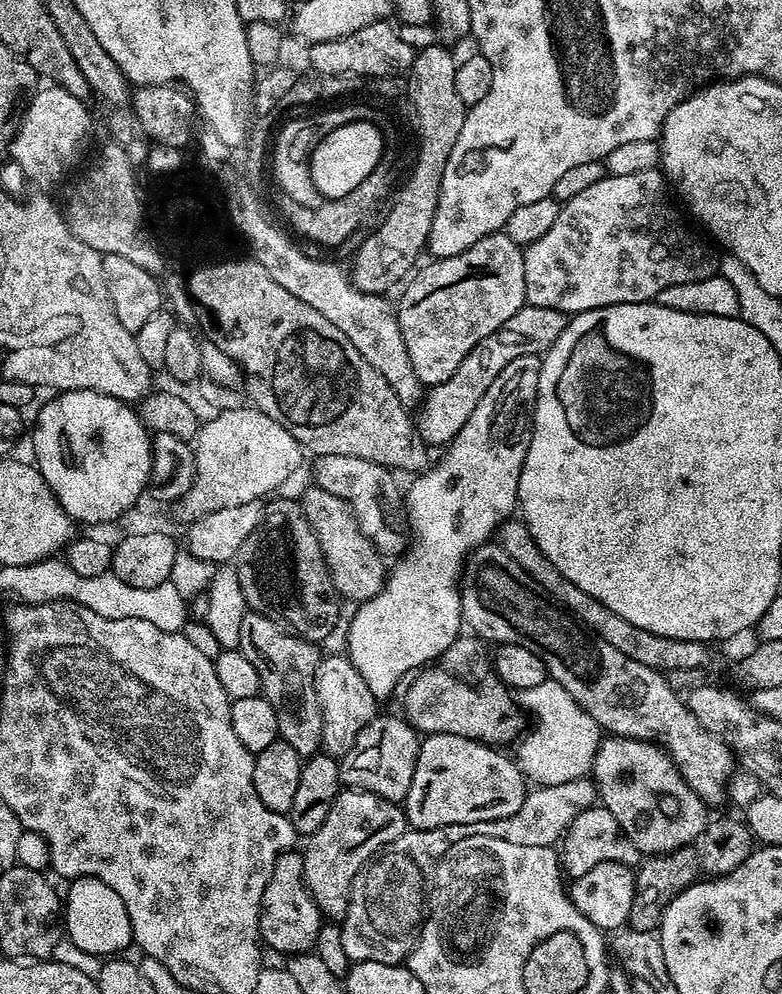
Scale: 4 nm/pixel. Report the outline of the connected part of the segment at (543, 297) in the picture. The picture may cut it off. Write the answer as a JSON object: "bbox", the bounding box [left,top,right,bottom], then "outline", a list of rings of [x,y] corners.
{"bbox":[524,167,714,314],"outline":[[[659,167],[638,174],[610,176],[605,174],[594,186],[586,186],[582,194],[574,194],[560,205],[554,226],[524,248],[527,303],[550,306],[565,314],[575,314],[615,304],[647,304],[655,301],[666,286],[698,282],[713,275],[714,256],[695,236],[688,232],[682,217],[668,201],[666,177]]]}

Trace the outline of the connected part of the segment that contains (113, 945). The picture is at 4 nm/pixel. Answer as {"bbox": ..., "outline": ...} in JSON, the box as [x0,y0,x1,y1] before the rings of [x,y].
{"bbox":[62,876,134,958],"outline":[[[77,876],[72,880],[70,894],[62,902],[62,924],[67,939],[72,940],[74,946],[86,950],[86,954],[111,958],[123,953],[123,948],[131,949],[134,944],[126,902],[122,902],[106,882],[93,876]]]}

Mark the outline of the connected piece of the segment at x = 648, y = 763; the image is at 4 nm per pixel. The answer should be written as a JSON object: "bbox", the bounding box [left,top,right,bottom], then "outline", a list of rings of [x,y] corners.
{"bbox":[590,735,710,854],"outline":[[[614,735],[601,739],[596,757],[593,758],[590,776],[596,781],[599,803],[606,810],[610,810],[614,818],[618,818],[618,826],[622,826],[630,842],[634,842],[641,854],[659,854],[695,845],[702,830],[708,825],[710,813],[704,800],[698,798],[696,791],[684,781],[682,774],[676,769],[675,762],[655,742]]]}

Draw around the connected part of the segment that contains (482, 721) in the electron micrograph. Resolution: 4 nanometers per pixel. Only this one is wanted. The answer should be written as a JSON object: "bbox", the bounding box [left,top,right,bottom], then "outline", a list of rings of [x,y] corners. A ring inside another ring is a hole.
{"bbox":[402,666,526,746],"outline":[[[440,666],[429,667],[416,678],[412,685],[407,685],[409,688],[404,696],[402,712],[417,733],[458,734],[489,746],[504,746],[504,743],[513,737],[514,740],[525,731],[526,722],[524,724],[522,720],[520,704],[514,699],[513,693],[499,682],[471,688],[466,681],[459,680],[461,677],[455,671]]]}

